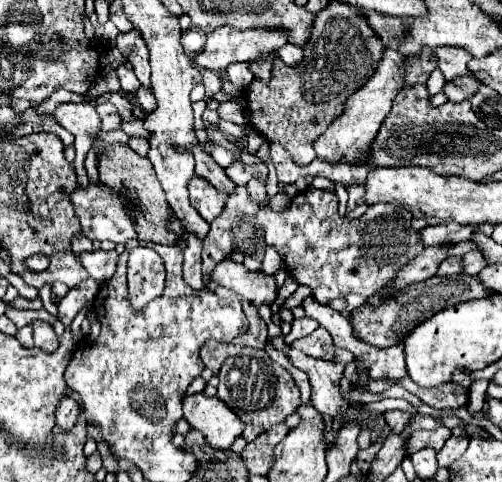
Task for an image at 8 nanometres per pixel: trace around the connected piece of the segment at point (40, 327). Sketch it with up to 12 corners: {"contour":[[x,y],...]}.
{"contour":[[34,321],[34,341],[38,349],[58,349],[52,325]]}

